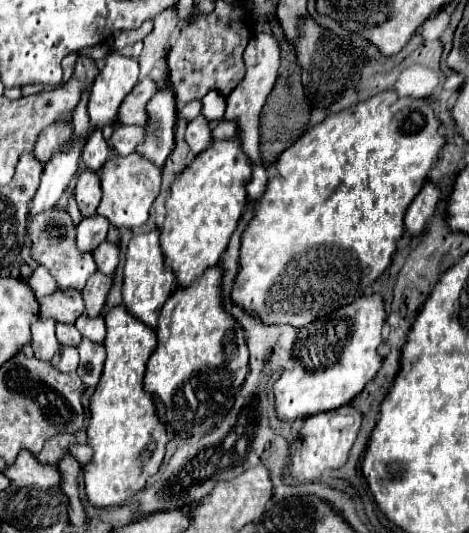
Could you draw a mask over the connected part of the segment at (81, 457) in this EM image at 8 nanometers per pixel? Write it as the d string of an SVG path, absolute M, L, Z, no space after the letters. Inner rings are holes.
M75 444L75 446L71 446L71 456L73 456L81 466L87 466L87 464L91 462L93 450L91 450L87 444Z

